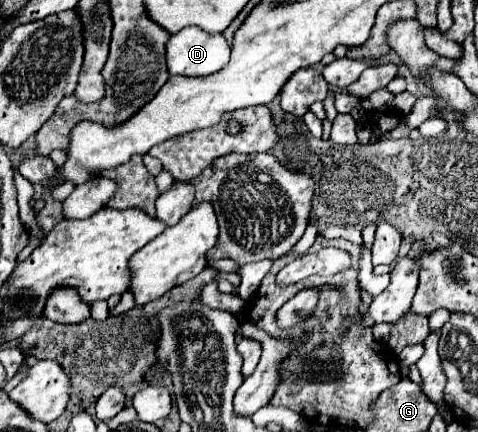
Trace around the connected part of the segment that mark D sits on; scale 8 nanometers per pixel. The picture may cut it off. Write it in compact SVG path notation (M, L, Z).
M186 27L166 43L166 63L170 75L204 77L228 65L230 45L222 33L210 35L200 27Z

